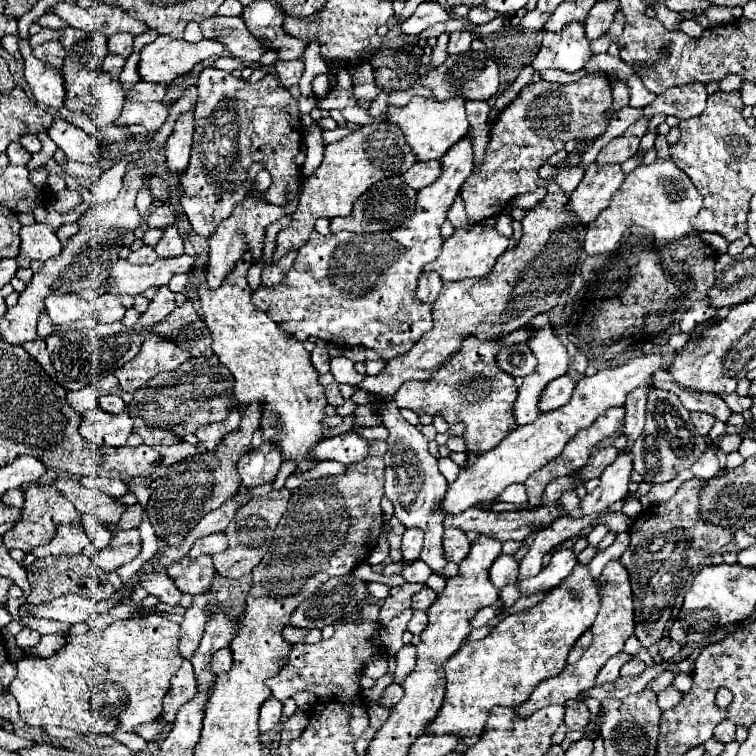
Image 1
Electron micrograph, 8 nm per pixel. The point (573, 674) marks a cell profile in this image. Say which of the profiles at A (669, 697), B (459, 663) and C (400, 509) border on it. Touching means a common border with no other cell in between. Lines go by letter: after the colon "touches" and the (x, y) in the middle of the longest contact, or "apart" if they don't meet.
A: apart
B: touches (539, 682)
C: apart

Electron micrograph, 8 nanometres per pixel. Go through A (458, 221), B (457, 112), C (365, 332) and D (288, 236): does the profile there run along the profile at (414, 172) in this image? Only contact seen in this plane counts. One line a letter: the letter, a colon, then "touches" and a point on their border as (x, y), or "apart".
A: apart
B: touches (428, 159)
C: touches (436, 179)
D: touches (409, 167)

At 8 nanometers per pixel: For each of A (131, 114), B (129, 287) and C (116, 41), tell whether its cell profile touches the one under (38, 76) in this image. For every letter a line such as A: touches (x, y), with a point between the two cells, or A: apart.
A: apart
B: apart
C: apart

